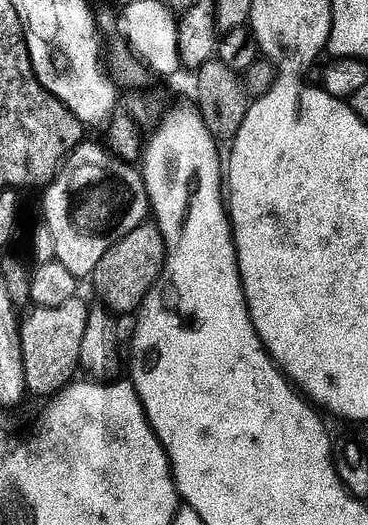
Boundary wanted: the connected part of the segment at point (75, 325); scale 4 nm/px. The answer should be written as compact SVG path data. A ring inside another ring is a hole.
M81 296L73 297L61 307L31 308L21 318L24 374L31 394L57 396L75 378L80 367L82 342L90 305Z

